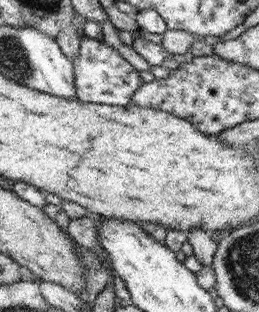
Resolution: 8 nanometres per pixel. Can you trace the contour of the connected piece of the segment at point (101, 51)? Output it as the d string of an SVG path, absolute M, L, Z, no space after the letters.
M82 38L79 56L74 60L73 68L77 75L78 99L84 102L128 106L136 91L144 85L140 80L140 71L122 58L117 50L93 38Z

